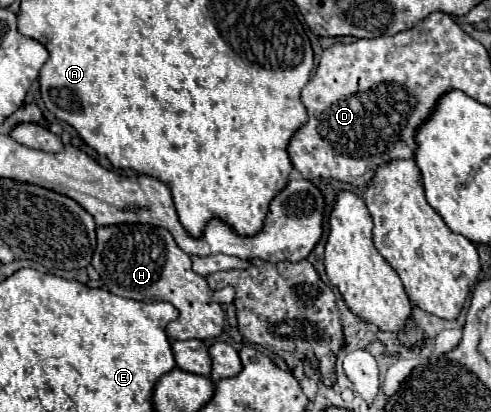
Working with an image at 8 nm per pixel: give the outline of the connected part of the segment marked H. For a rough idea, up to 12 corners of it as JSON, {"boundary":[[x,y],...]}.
{"boundary":[[97,227],[91,265],[115,295],[169,301],[173,341],[225,313],[167,229]]}

